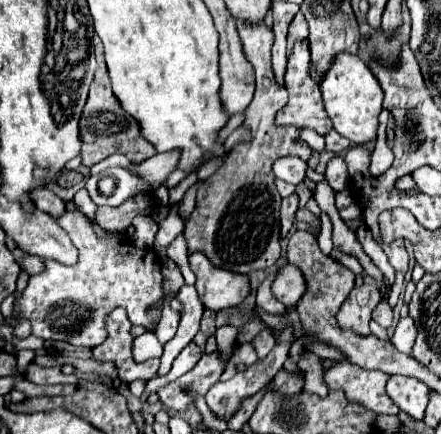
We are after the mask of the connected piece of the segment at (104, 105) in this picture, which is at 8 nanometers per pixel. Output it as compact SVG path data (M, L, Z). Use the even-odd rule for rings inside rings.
M98 35L92 37L92 45L96 51L96 61L98 61L98 69L94 73L94 81L90 85L90 95L88 101L84 105L82 117L80 117L80 141L82 141L82 165L92 167L98 161L104 161L106 157L110 157L112 153L124 153L130 163L138 165L146 159L150 159L152 155L156 155L156 149L140 135L138 123L136 119L132 119L118 103L118 99L112 93L110 87L110 79L108 79L108 71L106 71L106 63L104 63L104 51L102 51L102 41Z

